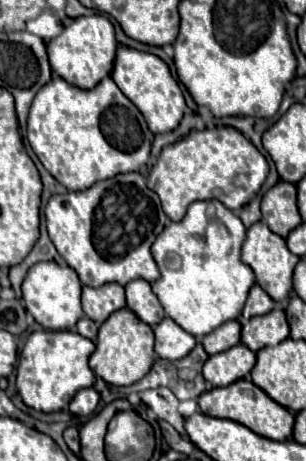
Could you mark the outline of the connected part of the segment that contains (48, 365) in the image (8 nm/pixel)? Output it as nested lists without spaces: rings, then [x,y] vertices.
[[[32,332],[18,360],[16,388],[26,406],[40,412],[66,410],[74,394],[94,384],[94,374],[88,368],[88,358],[94,352],[94,342],[76,332]]]

